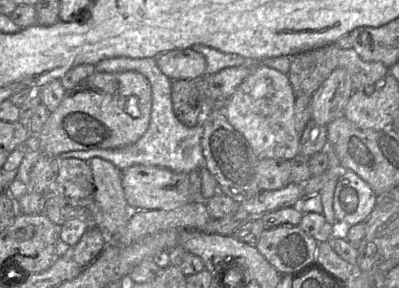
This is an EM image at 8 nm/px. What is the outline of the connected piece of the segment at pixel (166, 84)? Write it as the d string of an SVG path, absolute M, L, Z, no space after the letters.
M107 58L95 65L95 71L107 73L136 71L143 74L149 80L152 89L152 108L149 127L143 136L131 145L117 149L90 149L65 152L57 157L59 160L78 158L88 161L91 158L101 158L111 162L121 171L134 165L145 165L162 167L174 172L189 174L197 168L206 167L201 147L203 127L201 124L188 127L176 117L171 96L172 80L160 70L156 58Z

